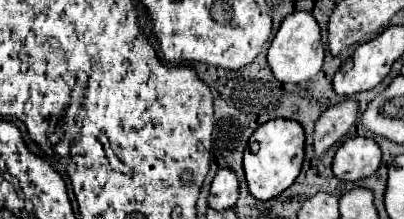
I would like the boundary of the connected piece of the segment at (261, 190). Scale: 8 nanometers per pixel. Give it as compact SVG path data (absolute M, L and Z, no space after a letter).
M270 120L254 130L244 150L244 172L248 190L258 200L270 200L284 192L300 174L304 164L304 128L296 120Z

